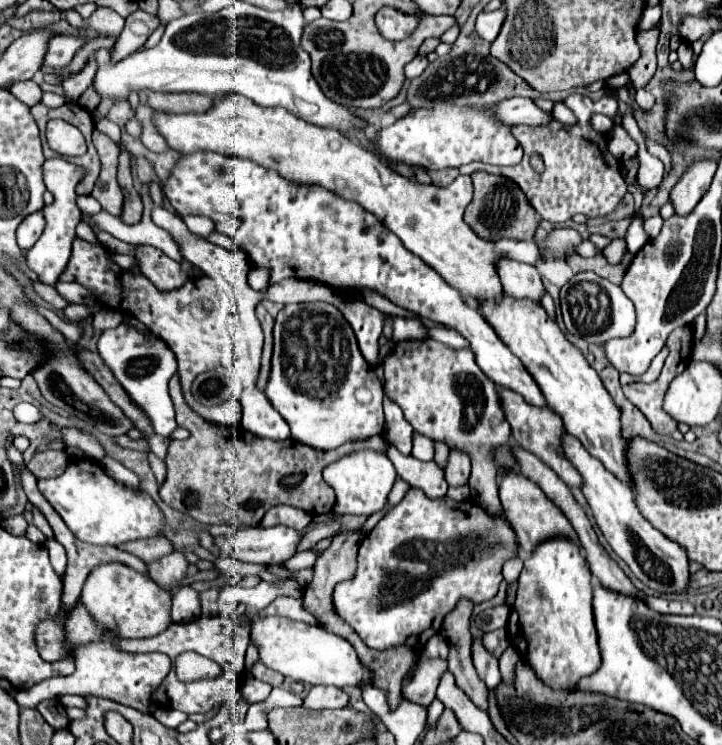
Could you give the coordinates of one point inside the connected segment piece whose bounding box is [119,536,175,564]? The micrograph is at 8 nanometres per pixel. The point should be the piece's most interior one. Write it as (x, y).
(149, 549)

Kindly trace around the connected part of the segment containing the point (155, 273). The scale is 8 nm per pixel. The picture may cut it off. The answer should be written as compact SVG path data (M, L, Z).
M141 246L135 252L135 258L139 260L143 276L149 278L161 292L177 290L189 280L187 274L181 270L181 266L169 256L165 256L159 248Z

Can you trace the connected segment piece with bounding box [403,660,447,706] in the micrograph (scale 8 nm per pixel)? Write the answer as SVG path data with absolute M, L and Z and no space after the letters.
M423 660L419 662L419 670L413 680L403 688L403 694L421 706L427 706L435 698L435 688L439 684L441 674L447 668L447 660Z

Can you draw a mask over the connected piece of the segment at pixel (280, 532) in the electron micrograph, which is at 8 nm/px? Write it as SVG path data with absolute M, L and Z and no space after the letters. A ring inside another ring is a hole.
M285 526L271 528L239 528L231 536L215 536L215 546L223 556L233 556L241 562L281 564L295 554L295 546L303 532Z

